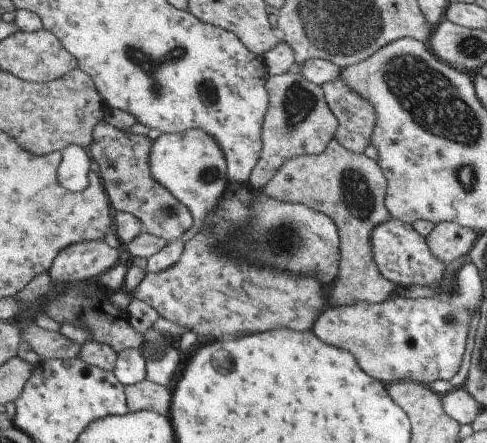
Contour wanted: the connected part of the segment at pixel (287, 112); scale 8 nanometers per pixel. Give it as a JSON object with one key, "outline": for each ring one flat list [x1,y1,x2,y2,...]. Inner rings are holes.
{"outline":[[299,71,269,76,266,86,270,90,270,104,263,122,264,146,249,181,259,189,269,184,287,161,323,153,340,127,340,120,330,108,323,86,309,81]]}

